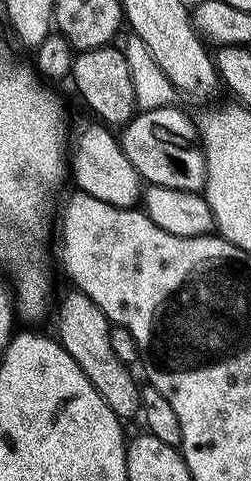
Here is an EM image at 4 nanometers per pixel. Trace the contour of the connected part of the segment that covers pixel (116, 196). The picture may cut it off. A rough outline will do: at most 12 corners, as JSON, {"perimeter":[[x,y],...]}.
{"perimeter":[[87,125],[69,173],[101,203],[133,209],[145,190],[122,144]]}

